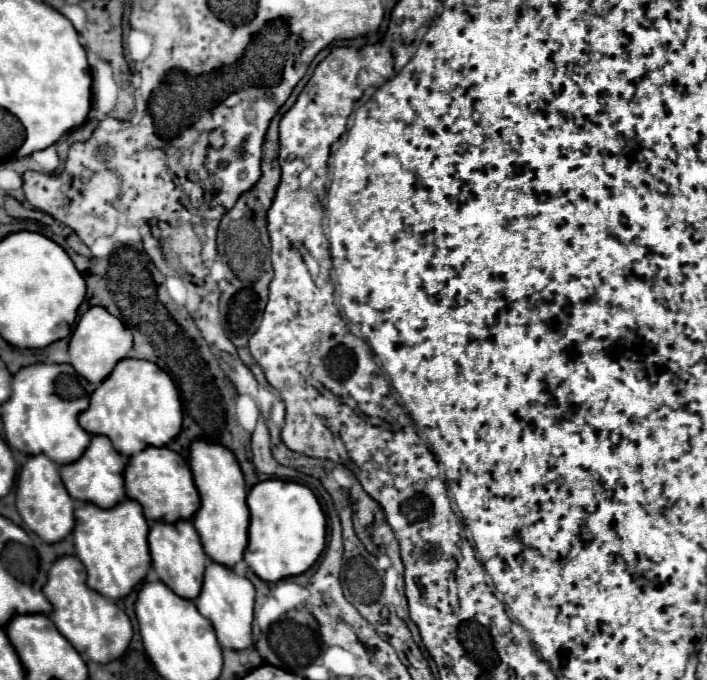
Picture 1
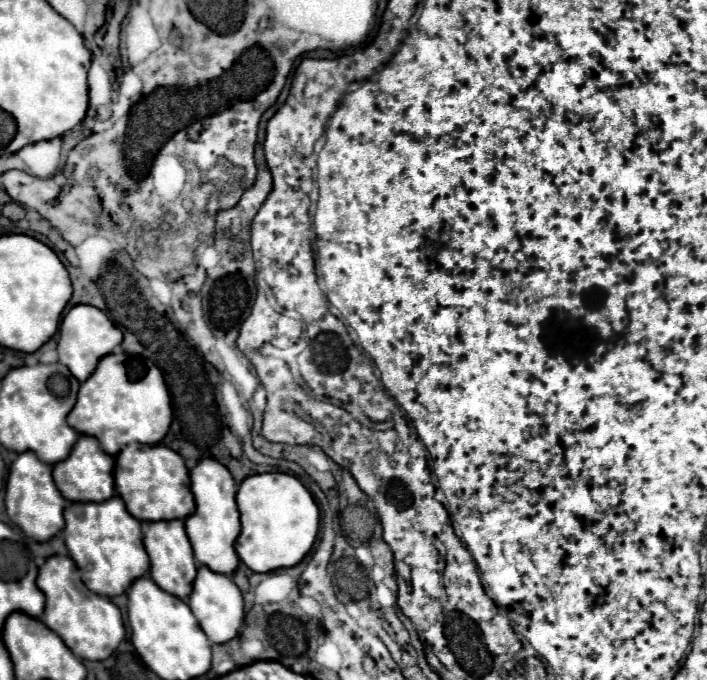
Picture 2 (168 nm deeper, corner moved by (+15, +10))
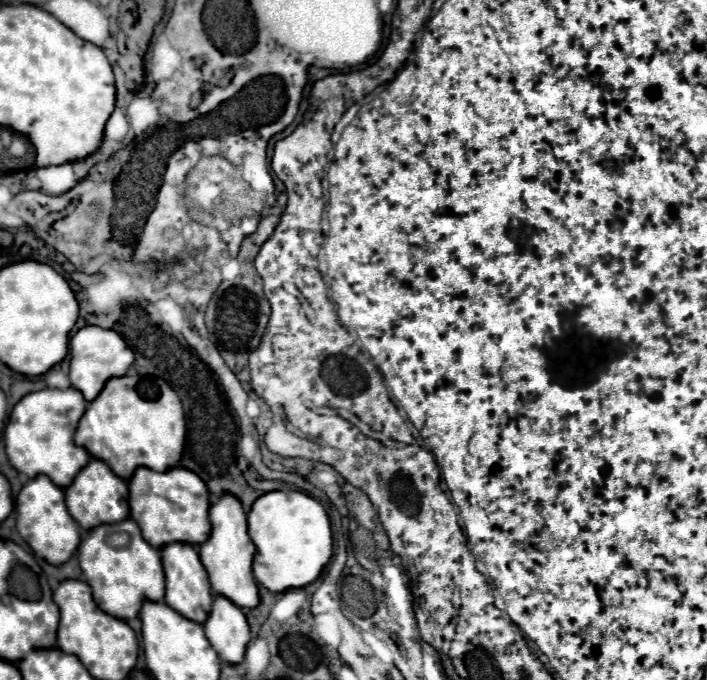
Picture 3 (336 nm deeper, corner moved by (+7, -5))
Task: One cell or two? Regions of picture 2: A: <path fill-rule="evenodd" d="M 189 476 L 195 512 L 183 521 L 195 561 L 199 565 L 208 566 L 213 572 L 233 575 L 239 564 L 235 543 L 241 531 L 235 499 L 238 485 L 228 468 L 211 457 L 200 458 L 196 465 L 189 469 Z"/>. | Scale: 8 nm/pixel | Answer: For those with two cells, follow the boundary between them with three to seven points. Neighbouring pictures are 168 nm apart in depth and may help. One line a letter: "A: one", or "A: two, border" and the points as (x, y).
A: one

